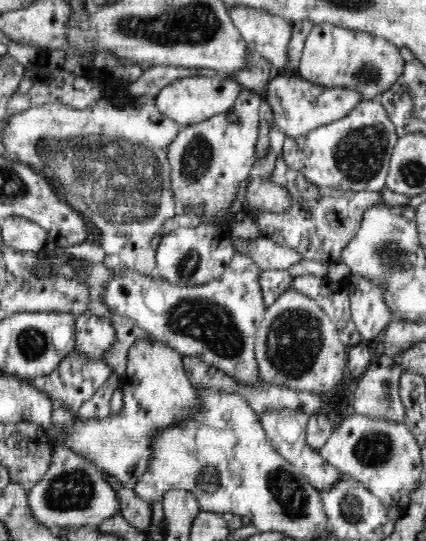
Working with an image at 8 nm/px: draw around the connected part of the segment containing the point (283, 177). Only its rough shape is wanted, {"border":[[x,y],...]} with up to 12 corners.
{"border":[[286,166],[286,212],[254,208],[259,235],[304,259],[340,262],[380,192],[316,187]]}

